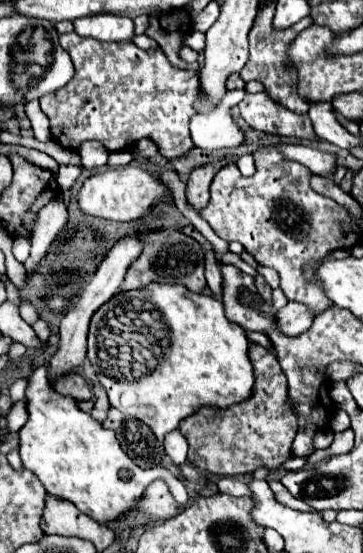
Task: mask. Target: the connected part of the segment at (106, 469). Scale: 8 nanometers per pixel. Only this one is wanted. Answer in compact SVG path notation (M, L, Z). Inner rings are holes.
M38 367L26 381L28 421L20 429L20 457L24 469L32 471L48 493L72 501L82 513L102 525L132 509L134 499L138 499L156 479L166 481L175 500L186 505L189 496L177 477L160 465L150 469L134 465L118 445L114 431L104 429L102 423L82 411L72 397L62 397L52 389L44 367Z

